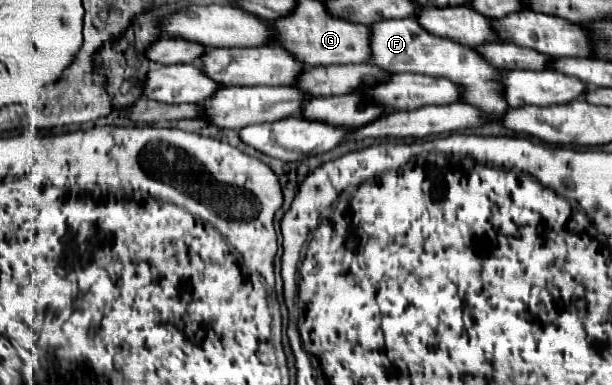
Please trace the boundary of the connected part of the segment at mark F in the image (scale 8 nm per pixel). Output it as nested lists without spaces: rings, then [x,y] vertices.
[[[412,18],[384,20],[384,22],[372,24],[370,48],[372,48],[372,58],[368,58],[368,64],[376,64],[384,72],[414,72],[414,74],[428,74],[434,78],[448,78],[460,88],[458,102],[480,106],[480,112],[488,112],[488,116],[492,114],[502,116],[508,108],[508,104],[502,98],[498,68],[488,64],[472,48],[428,34]]]

